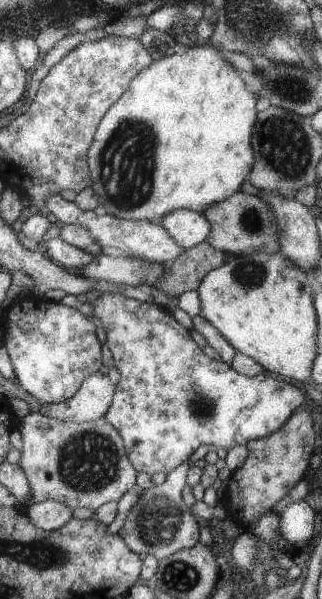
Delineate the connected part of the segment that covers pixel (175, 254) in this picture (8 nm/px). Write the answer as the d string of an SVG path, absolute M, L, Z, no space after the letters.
M51 194L49 201L45 204L46 210L57 218L63 224L79 224L85 226L91 236L97 240L99 246L107 252L117 256L135 256L141 260L147 260L149 264L163 264L167 262L175 262L185 248L179 246L177 240L165 230L160 222L151 222L151 220L125 220L113 216L113 214L96 214L94 211L81 210L75 202L67 202L60 194Z

